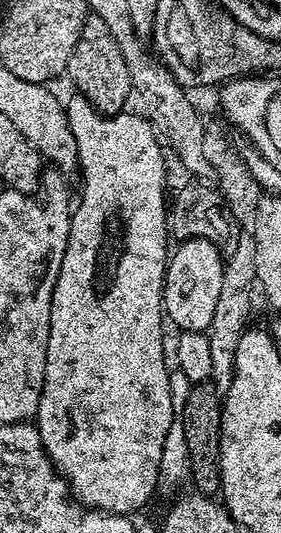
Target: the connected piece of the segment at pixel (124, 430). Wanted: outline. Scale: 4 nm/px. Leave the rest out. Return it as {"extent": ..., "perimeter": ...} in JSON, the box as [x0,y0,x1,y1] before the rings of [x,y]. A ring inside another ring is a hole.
{"extent":[37,95,177,515],"perimeter":[[[74,95],[65,101],[67,122],[73,131],[73,139],[79,152],[78,172],[83,173],[83,190],[79,193],[79,205],[74,206],[71,214],[71,230],[65,247],[65,255],[61,259],[61,271],[57,275],[57,283],[53,287],[53,303],[49,319],[49,347],[45,363],[45,383],[43,394],[39,400],[37,428],[41,435],[41,443],[47,452],[47,458],[67,482],[72,497],[80,505],[97,509],[105,513],[120,515],[134,514],[134,509],[147,505],[155,488],[160,488],[159,468],[161,467],[161,451],[165,451],[165,435],[169,435],[169,427],[176,424],[177,415],[173,411],[173,399],[169,399],[169,379],[171,373],[167,369],[167,357],[163,354],[163,280],[167,274],[169,260],[169,234],[167,231],[167,214],[169,212],[169,193],[167,197],[167,161],[163,158],[164,146],[161,138],[146,116],[139,117],[132,111],[121,113],[98,113],[81,95]]]}

